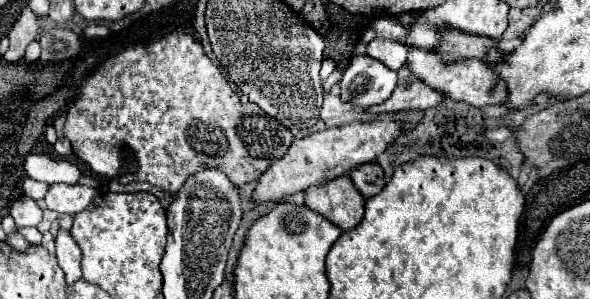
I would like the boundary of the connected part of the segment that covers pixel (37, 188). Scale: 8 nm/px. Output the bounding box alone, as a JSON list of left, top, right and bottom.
[23,177,47,201]

